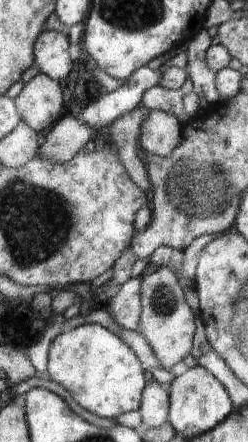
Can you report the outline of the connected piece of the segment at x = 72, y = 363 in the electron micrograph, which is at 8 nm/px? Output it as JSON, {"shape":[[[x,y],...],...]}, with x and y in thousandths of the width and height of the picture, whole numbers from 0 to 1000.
{"shape":[[[347,731],[302,744],[258,747],[202,778],[194,792],[194,824],[181,853],[242,867],[298,907],[339,921],[347,930],[411,943],[411,948],[460,948],[492,934],[556,930],[569,914],[577,880],[593,869],[581,835],[548,801],[472,762],[407,733]]]}

